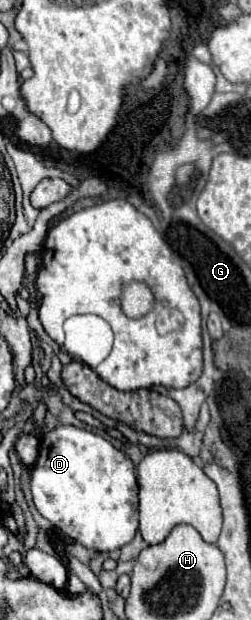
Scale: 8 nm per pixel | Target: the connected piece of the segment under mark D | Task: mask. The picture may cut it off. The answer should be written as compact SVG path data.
M56 426L54 430L46 432L40 440L40 454L38 454L38 460L32 468L32 476L30 476L30 490L32 490L32 498L34 498L34 506L36 510L48 520L52 522L54 528L58 528L64 536L72 538L74 542L90 548L90 550L98 550L98 552L112 552L112 550L118 550L122 548L124 544L132 542L136 530L138 530L138 496L134 494L138 490L138 478L136 478L136 468L134 468L134 462L128 458L128 454L120 452L118 448L114 448L106 438L94 434L94 432L88 432L84 428L76 428L76 426Z

